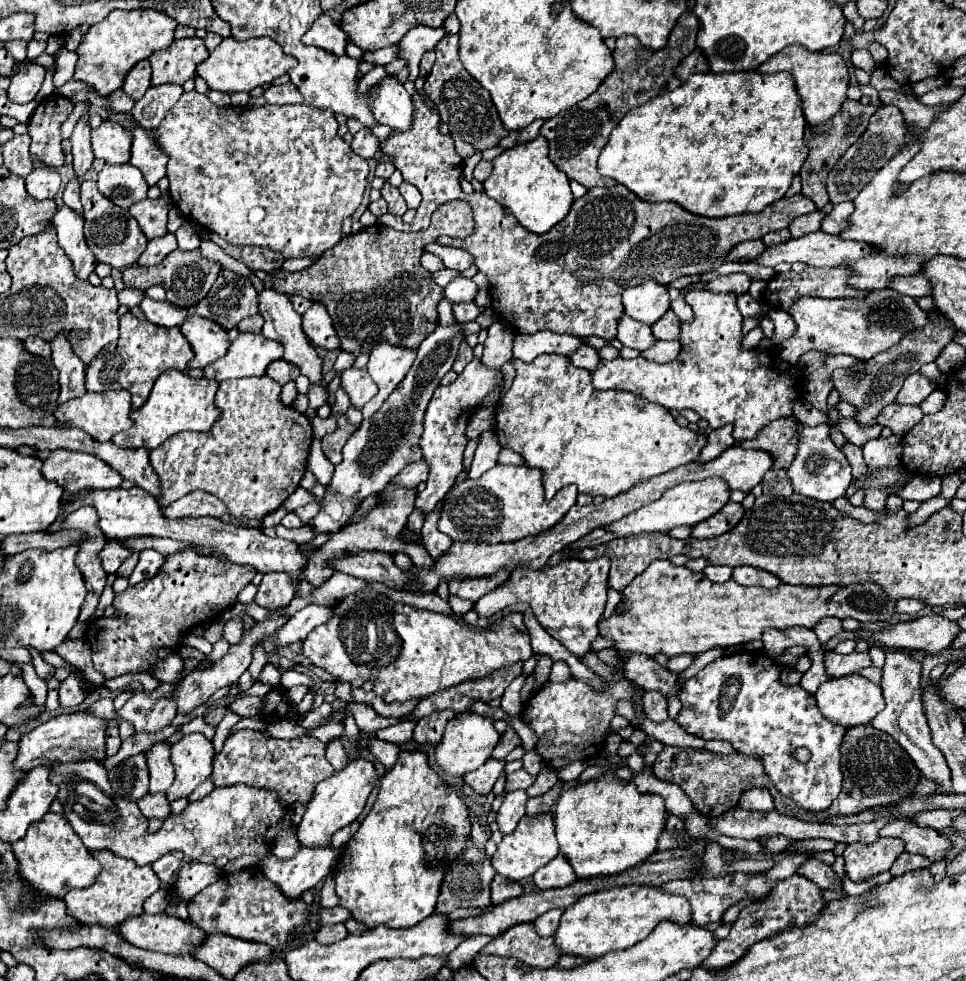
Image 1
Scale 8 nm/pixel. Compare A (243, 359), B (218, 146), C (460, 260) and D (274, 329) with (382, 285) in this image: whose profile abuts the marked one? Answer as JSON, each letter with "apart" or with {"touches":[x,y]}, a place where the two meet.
{"A":"apart","B":{"touches":[329,248]},"C":{"touches":[428,244]},"D":{"touches":[279,292]}}

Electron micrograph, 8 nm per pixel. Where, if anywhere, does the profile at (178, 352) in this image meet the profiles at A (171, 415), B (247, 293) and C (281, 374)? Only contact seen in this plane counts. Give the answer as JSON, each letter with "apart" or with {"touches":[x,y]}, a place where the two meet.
{"A":{"touches":[153,385]},"B":"apart","C":"apart"}

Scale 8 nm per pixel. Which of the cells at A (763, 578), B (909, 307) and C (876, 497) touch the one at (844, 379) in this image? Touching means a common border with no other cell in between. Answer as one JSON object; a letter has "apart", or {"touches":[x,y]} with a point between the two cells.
{"A":"apart","B":{"touches":[898,342]},"C":"apart"}

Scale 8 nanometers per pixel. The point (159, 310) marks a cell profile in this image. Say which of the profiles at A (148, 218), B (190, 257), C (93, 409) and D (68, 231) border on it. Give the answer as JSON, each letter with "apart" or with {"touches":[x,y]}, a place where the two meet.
{"A":"apart","B":{"touches":[174,304]},"C":"apart","D":"apart"}

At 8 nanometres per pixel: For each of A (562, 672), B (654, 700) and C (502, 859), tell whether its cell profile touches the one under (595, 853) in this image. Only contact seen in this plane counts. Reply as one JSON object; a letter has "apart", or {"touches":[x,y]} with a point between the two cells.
{"A":"apart","B":"apart","C":{"touches":[554,833]}}

